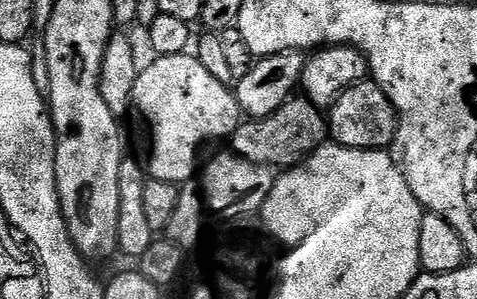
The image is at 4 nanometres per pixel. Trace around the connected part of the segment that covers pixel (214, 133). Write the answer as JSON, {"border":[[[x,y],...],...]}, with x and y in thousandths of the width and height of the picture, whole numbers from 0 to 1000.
{"border":[[[407,181],[379,187],[333,187],[317,197],[317,214],[296,231],[285,274],[279,344],[285,361],[306,385],[314,411],[314,555],[310,548],[310,589],[319,602],[342,602],[382,622],[392,612],[398,585],[405,592],[417,572],[415,518],[423,508],[430,482],[447,468],[472,472],[488,455],[499,428],[512,378],[499,355],[499,324],[486,304],[484,284],[470,274],[453,274],[436,234]]]}

